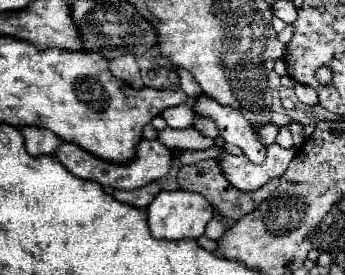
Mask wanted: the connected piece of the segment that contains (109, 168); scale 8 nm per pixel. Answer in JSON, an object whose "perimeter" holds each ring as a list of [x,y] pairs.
{"perimeter":[[[141,140],[139,146],[137,146],[137,154],[135,154],[135,160],[131,160],[129,164],[111,164],[111,162],[105,162],[105,160],[99,160],[95,156],[91,156],[89,152],[81,150],[79,146],[75,144],[61,144],[61,148],[57,150],[57,160],[71,172],[75,174],[77,178],[85,178],[85,180],[95,180],[99,182],[101,186],[111,186],[115,190],[135,190],[135,188],[141,188],[149,182],[155,182],[163,176],[167,176],[167,172],[171,170],[173,166],[173,152],[161,144],[159,140]]]}

